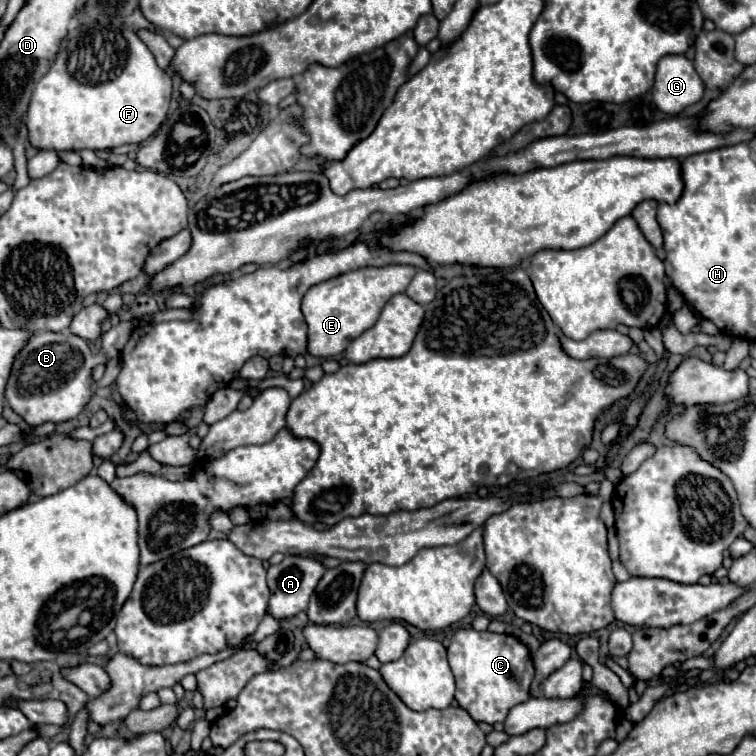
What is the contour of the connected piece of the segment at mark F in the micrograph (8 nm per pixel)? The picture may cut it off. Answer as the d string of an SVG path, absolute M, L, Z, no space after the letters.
M108 25L106 29L78 31L56 55L50 71L38 81L26 113L28 139L36 149L80 151L116 149L126 143L146 141L168 115L172 97L172 75L156 65L148 45L128 25Z

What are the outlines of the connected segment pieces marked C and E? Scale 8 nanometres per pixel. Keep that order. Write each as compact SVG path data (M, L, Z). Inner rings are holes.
M460 629L450 641L448 663L456 677L456 701L474 721L484 721L488 725L504 721L504 715L508 715L516 703L530 699L534 671L530 651L512 635Z
M408 265L362 267L360 271L350 271L310 287L302 299L302 313L308 323L308 353L314 357L340 355L350 337L354 341L376 323L382 307L392 295L404 293L416 271L416 267Z

